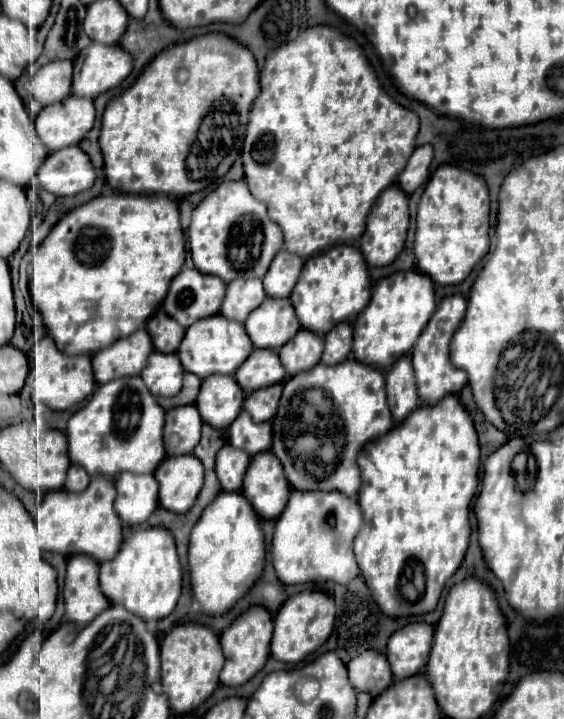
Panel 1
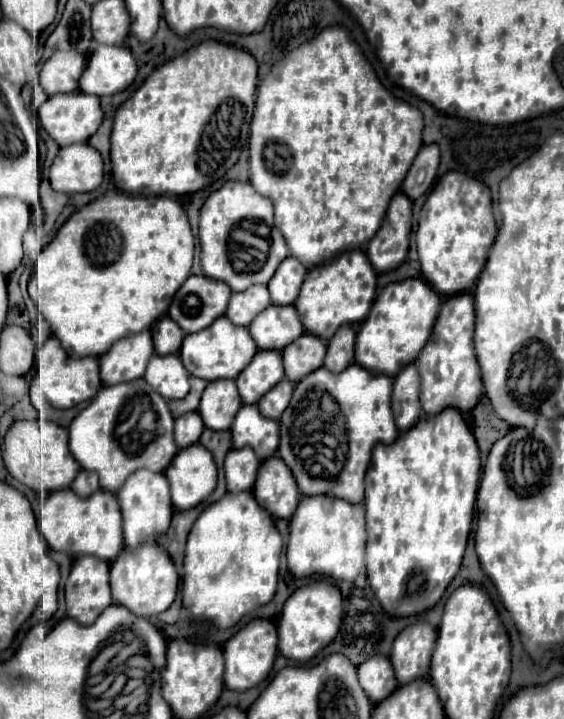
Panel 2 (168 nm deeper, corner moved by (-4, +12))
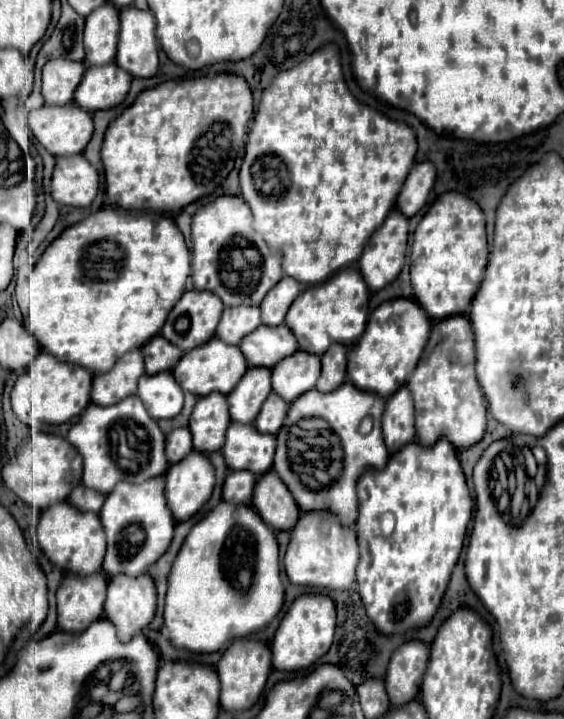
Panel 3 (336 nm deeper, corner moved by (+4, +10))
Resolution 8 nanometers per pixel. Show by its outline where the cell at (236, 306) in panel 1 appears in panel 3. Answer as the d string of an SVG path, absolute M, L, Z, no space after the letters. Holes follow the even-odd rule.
M233 306L225 308L221 322L217 326L217 338L227 344L237 344L245 334L255 330L261 324L259 306Z

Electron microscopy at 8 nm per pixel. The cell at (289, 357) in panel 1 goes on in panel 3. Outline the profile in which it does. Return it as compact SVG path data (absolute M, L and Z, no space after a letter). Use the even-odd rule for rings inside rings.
M297 350L273 368L273 392L277 392L283 400L293 402L299 394L315 388L319 370L319 356L307 354L305 350Z

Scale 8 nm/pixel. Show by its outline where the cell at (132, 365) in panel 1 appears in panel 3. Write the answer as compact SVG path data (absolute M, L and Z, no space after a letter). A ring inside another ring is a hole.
M129 350L109 372L93 376L91 400L99 402L99 406L109 406L111 402L119 402L119 398L127 398L127 394L137 392L137 380L143 374L141 350Z

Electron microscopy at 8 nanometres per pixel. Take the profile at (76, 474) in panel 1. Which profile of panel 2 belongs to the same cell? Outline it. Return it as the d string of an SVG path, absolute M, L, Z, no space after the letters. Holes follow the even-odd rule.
M81 470L81 472L77 474L77 478L73 480L73 484L71 484L71 490L73 490L77 496L83 496L83 498L91 496L93 492L97 492L97 490L99 490L99 482L97 482L95 472Z

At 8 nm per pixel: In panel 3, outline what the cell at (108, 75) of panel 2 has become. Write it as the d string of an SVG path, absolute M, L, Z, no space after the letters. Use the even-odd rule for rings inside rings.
M115 62L103 66L87 66L81 84L75 90L75 104L89 112L105 110L123 102L129 92L131 74Z

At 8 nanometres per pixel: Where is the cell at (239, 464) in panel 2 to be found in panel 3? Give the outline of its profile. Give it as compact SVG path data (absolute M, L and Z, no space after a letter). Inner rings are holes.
M229 470L223 484L223 500L225 502L251 502L255 486L255 474L249 470Z

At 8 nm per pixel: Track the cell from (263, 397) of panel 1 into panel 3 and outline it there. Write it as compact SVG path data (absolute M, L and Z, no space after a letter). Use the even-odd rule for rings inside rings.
M271 392L267 396L267 402L263 404L263 410L255 418L255 428L261 434L277 434L279 426L283 426L283 418L287 414L287 402L279 398L279 394Z

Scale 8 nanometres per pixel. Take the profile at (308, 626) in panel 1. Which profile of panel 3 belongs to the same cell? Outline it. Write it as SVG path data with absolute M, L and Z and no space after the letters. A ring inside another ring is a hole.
M303 594L293 600L291 608L279 622L271 650L273 650L273 668L277 670L301 670L317 662L333 642L335 634L335 604L329 596L323 594Z

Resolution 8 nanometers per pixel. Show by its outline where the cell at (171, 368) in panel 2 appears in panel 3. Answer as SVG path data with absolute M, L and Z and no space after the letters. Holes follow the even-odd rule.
M169 370L153 376L143 374L143 378L139 378L137 394L155 420L173 418L183 408L183 388Z

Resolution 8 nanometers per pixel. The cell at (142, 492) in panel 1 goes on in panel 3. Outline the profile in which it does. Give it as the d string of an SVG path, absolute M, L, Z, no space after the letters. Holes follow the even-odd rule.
M149 478L141 484L119 482L111 494L107 494L99 512L107 532L107 554L103 560L103 572L111 574L143 574L157 562L169 548L173 538L175 520L163 498L163 478Z

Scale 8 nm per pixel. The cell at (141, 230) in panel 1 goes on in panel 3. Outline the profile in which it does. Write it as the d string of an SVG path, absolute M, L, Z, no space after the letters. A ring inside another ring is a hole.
M101 208L79 224L73 224L55 238L33 272L29 274L29 312L25 328L37 338L45 352L71 364L79 364L93 374L107 372L131 348L143 346L159 334L163 322L185 290L191 270L191 252L183 232L173 218L143 214L123 208Z

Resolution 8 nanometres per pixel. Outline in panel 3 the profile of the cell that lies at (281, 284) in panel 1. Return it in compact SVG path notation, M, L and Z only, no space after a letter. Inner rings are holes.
M283 276L263 298L261 302L261 322L267 326L283 324L285 314L291 306L291 302L299 296L303 290L301 282L295 282L295 278Z

